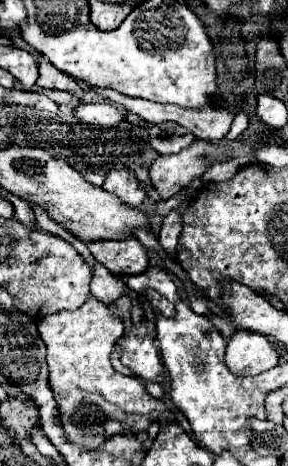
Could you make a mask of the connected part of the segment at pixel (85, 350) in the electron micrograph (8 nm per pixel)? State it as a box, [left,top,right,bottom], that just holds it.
[37,296,173,450]

